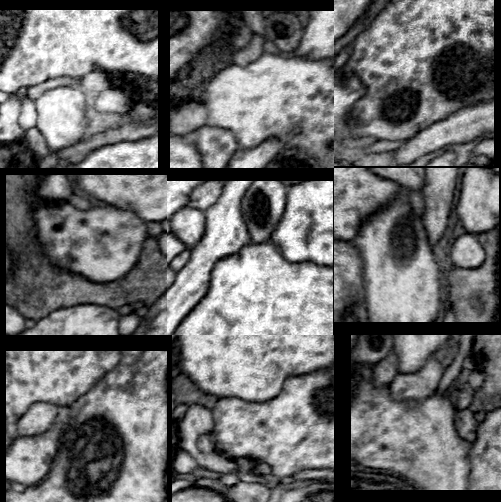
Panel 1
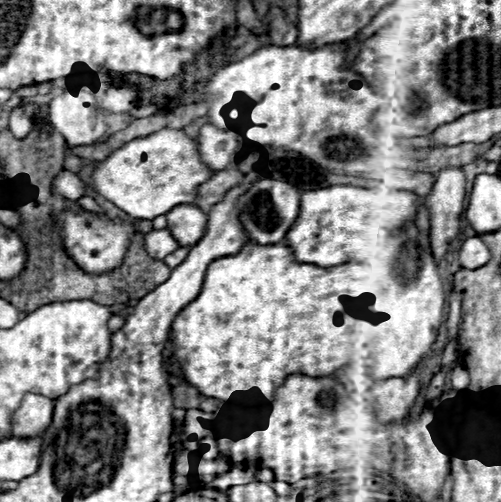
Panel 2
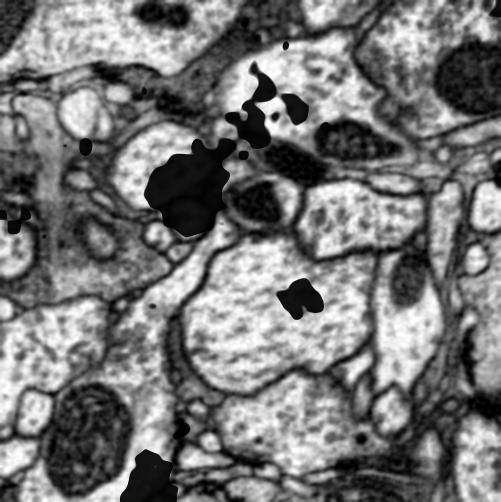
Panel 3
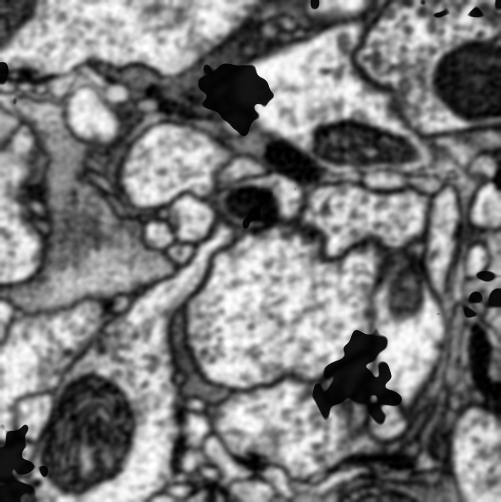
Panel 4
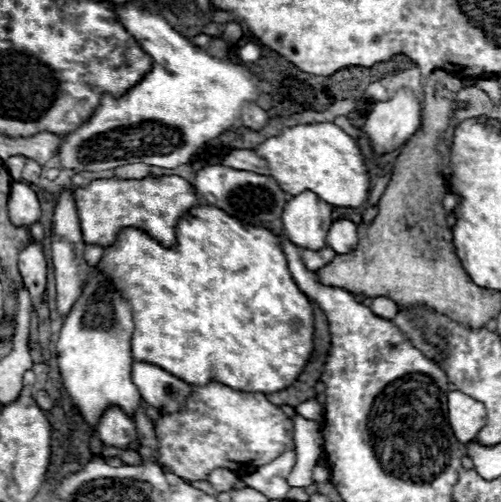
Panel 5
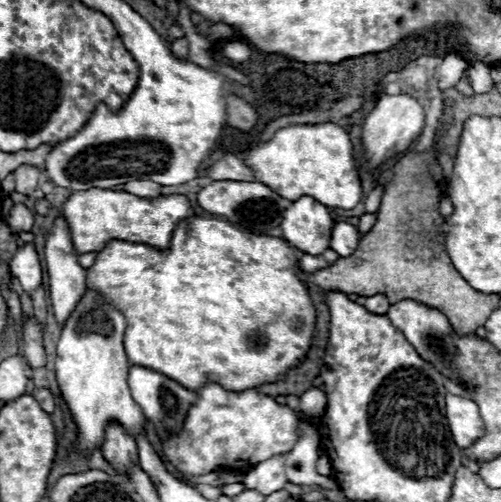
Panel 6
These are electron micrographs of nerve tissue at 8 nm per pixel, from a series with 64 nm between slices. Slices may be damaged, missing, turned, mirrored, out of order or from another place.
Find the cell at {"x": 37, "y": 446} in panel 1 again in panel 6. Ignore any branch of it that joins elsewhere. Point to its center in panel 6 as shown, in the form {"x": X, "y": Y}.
{"x": 498, "y": 473}

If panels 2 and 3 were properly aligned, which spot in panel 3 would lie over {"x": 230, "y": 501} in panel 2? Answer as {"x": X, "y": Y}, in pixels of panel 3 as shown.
{"x": 231, "y": 494}

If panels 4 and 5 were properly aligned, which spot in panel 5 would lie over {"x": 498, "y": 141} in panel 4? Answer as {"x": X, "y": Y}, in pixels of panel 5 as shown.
{"x": 6, "y": 139}

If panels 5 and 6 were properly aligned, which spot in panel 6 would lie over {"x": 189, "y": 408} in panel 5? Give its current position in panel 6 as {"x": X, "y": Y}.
{"x": 184, "y": 413}

